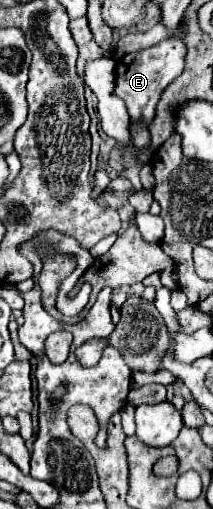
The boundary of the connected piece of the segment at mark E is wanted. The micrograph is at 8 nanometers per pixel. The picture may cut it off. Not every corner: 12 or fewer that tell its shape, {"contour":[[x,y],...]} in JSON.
{"contour":[[170,36],[116,64],[116,96],[150,124],[164,88],[184,70]]}

